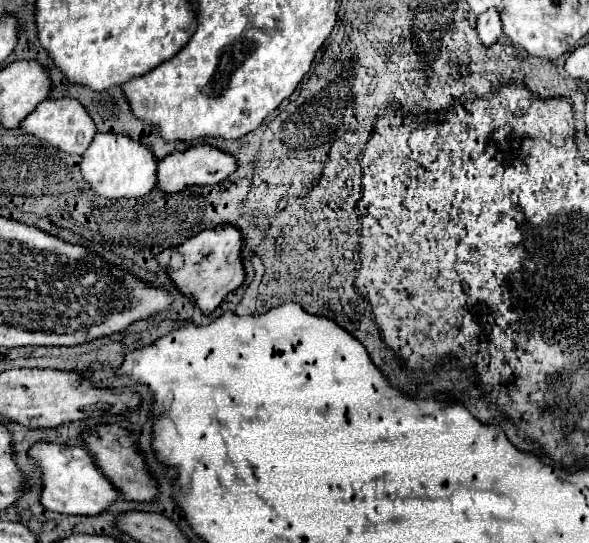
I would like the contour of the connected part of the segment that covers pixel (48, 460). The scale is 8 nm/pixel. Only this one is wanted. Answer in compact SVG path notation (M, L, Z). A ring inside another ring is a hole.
M36 442L28 450L28 458L38 464L40 480L42 480L42 492L40 492L40 504L46 510L62 512L62 514L84 514L92 516L108 508L114 498L116 490L104 478L104 474L96 468L92 456L82 446L72 444L54 444L54 442Z

